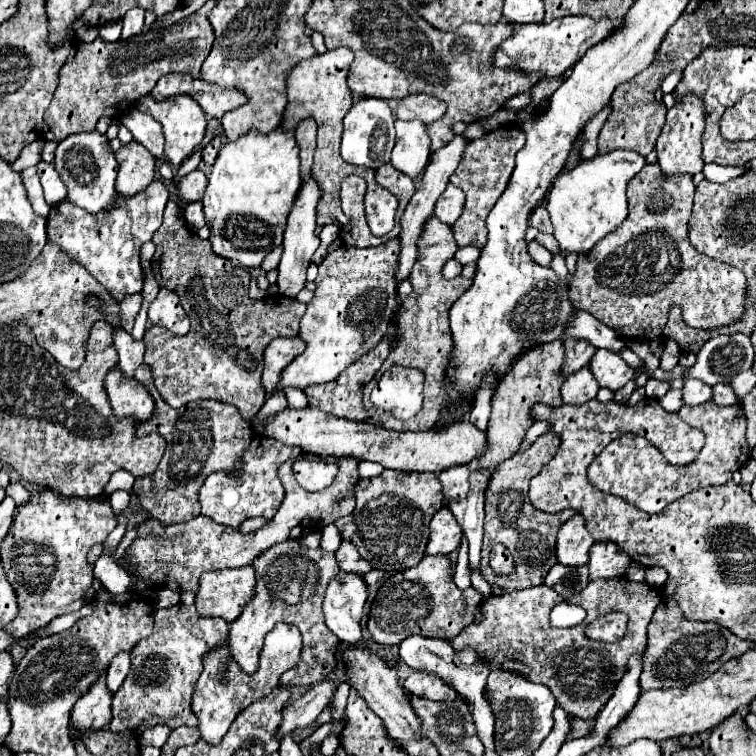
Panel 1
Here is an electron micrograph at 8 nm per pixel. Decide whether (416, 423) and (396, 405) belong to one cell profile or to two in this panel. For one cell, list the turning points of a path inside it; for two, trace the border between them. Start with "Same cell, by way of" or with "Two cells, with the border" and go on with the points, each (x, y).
Two cells, with the border (370, 398), (377, 410), (392, 415), (399, 421), (408, 421), (410, 418), (416, 417), (416, 414), (419, 414), (419, 411), (422, 409), (424, 377)

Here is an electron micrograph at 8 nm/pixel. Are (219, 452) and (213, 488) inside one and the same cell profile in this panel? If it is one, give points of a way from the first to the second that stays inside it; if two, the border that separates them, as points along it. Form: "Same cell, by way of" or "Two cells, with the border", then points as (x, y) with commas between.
Two cells, with the border (201, 515), (199, 491), (204, 485), (205, 479), (210, 474), (219, 471), (230, 474), (230, 476), (239, 475), (241, 455), (256, 436)

